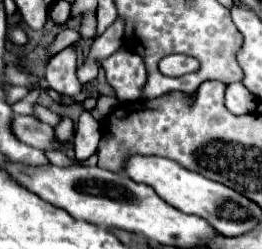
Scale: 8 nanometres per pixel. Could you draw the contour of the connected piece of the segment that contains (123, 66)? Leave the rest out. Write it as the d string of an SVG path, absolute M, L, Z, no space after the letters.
M118 49L110 57L102 59L102 67L106 71L108 83L112 85L120 101L138 101L142 97L148 71L140 55Z

